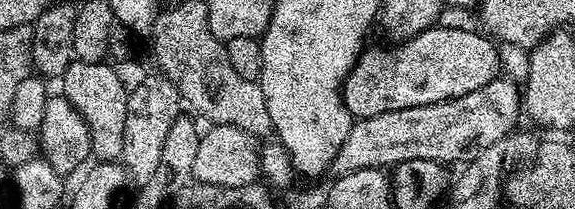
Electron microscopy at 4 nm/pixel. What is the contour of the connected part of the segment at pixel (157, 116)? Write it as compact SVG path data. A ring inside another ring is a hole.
M155 74L146 76L136 88L133 86L126 101L126 133L122 141L120 159L124 170L128 172L129 180L133 184L136 182L137 188L144 187L146 181L150 181L158 161L162 161L162 145L170 133L170 125L174 125L174 121L182 115L179 89L167 75Z

